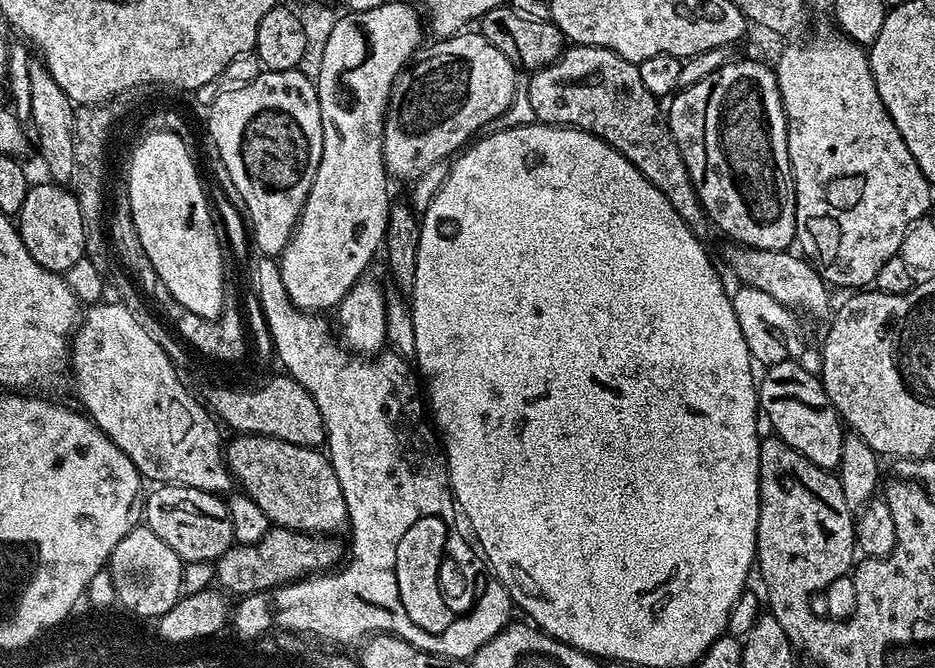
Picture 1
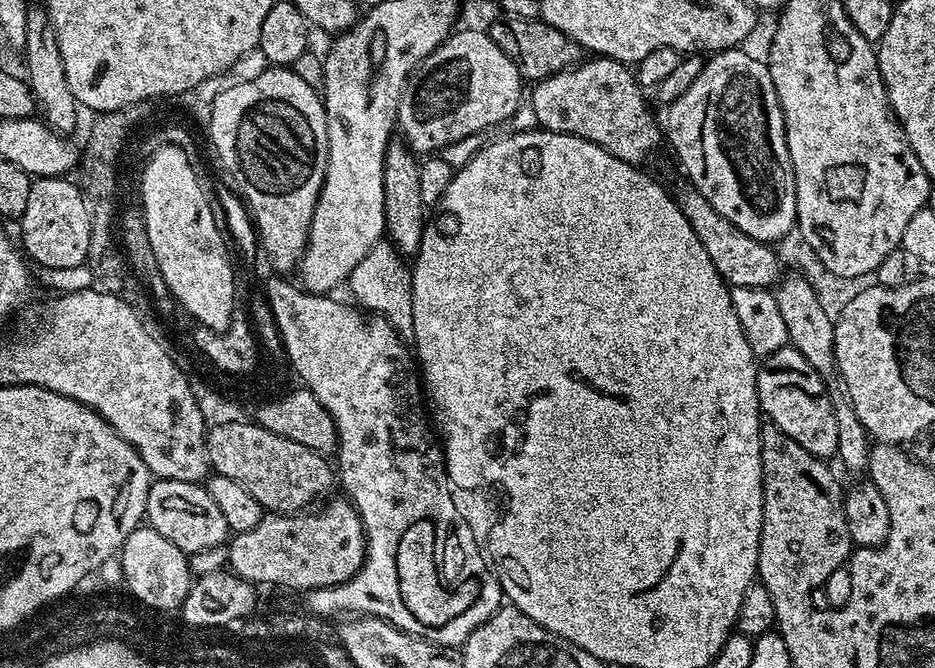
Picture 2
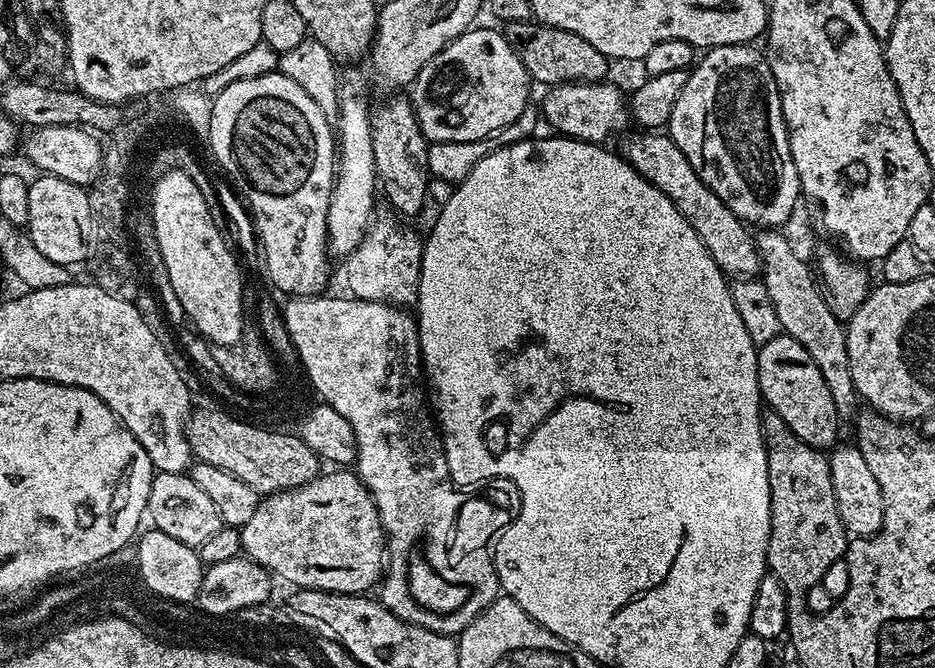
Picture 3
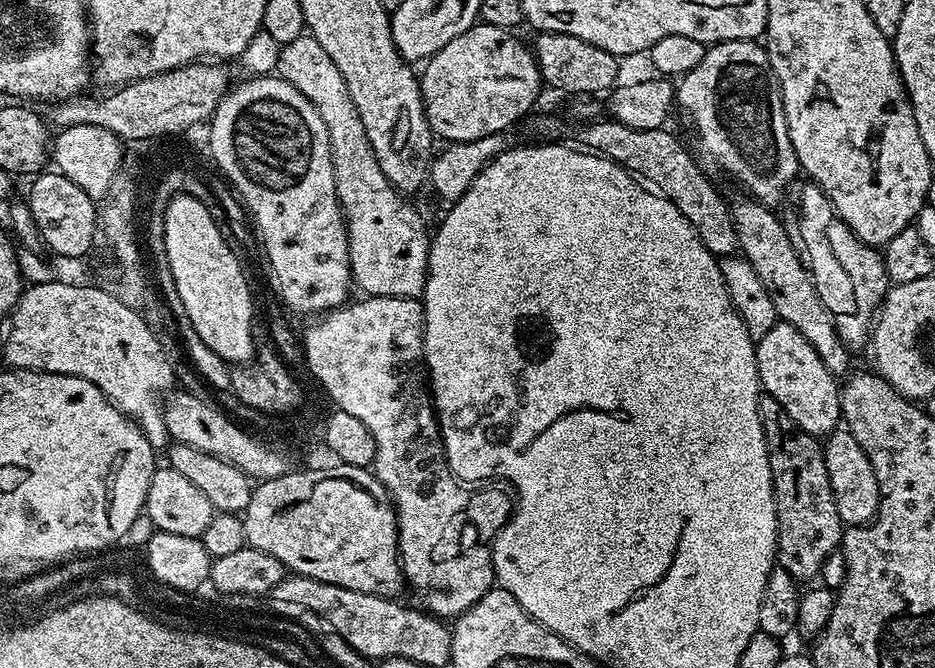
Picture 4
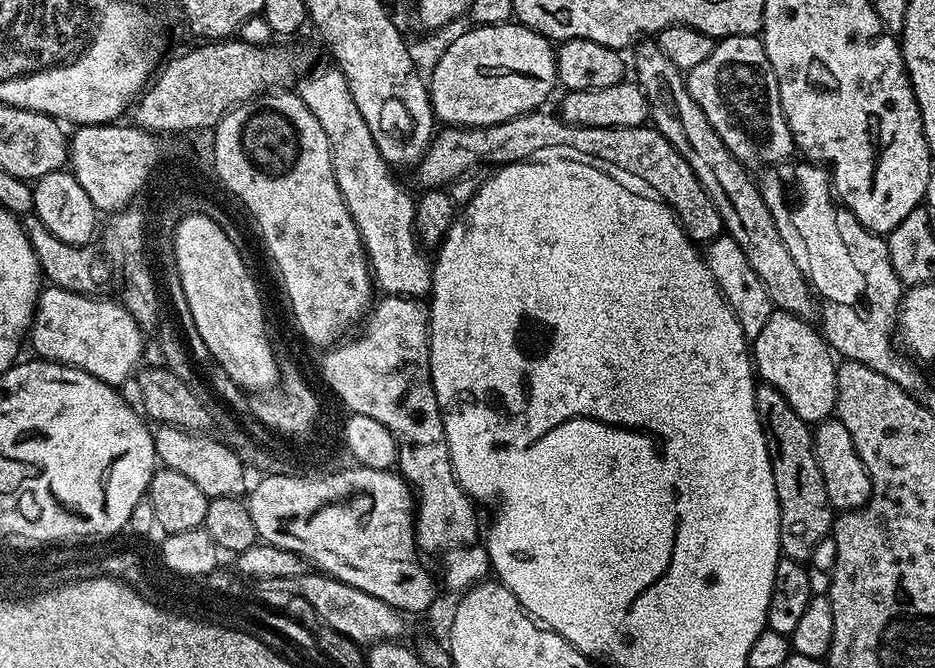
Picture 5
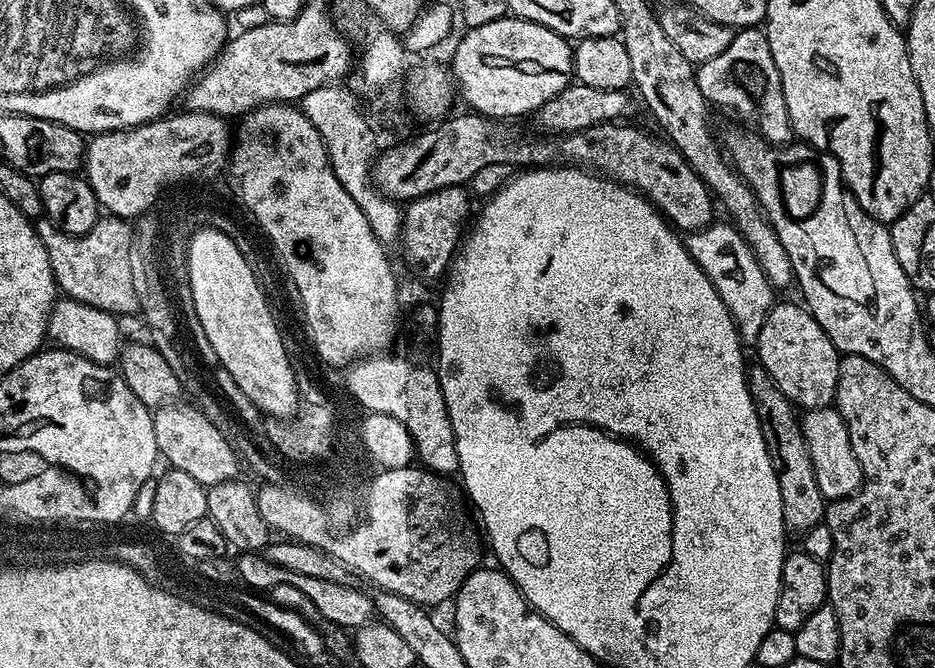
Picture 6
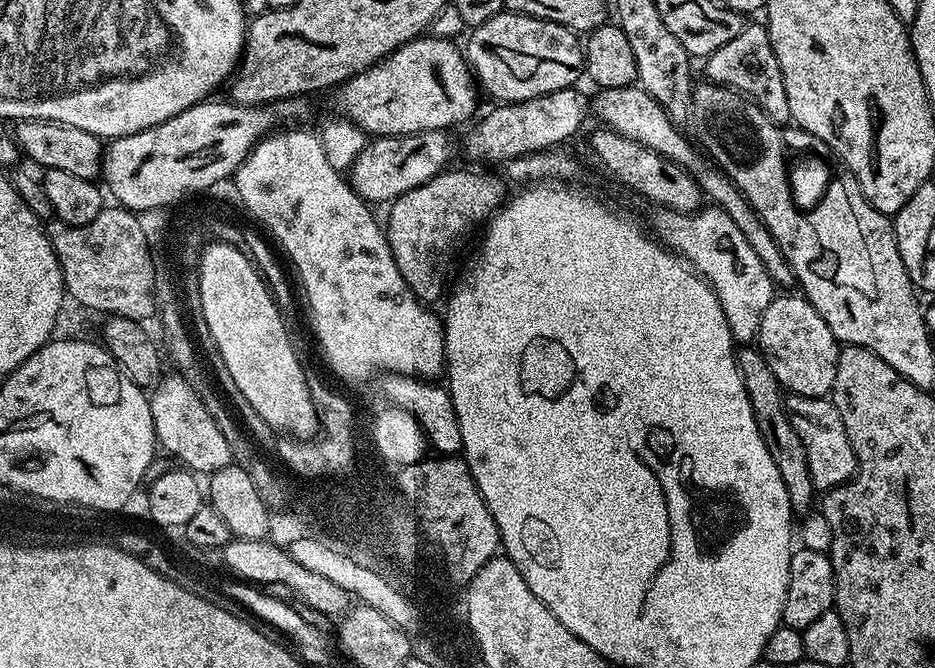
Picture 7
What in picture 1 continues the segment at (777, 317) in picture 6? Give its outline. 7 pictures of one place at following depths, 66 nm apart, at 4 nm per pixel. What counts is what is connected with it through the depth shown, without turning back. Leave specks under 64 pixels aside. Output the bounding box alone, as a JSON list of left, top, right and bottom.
[758,359,846,470]

